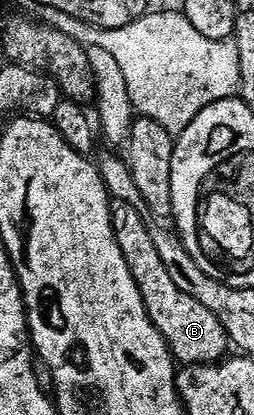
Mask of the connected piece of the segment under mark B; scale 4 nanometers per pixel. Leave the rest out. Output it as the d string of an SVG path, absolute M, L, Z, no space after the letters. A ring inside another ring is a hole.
M112 199L109 203L109 218L115 227L117 246L121 246L121 258L125 258L129 274L133 274L133 282L141 294L147 316L167 343L172 357L183 366L214 364L224 359L229 352L229 339L224 326L208 307L201 306L200 302L185 294L169 278L168 271L149 238L149 224L145 216L127 202Z

